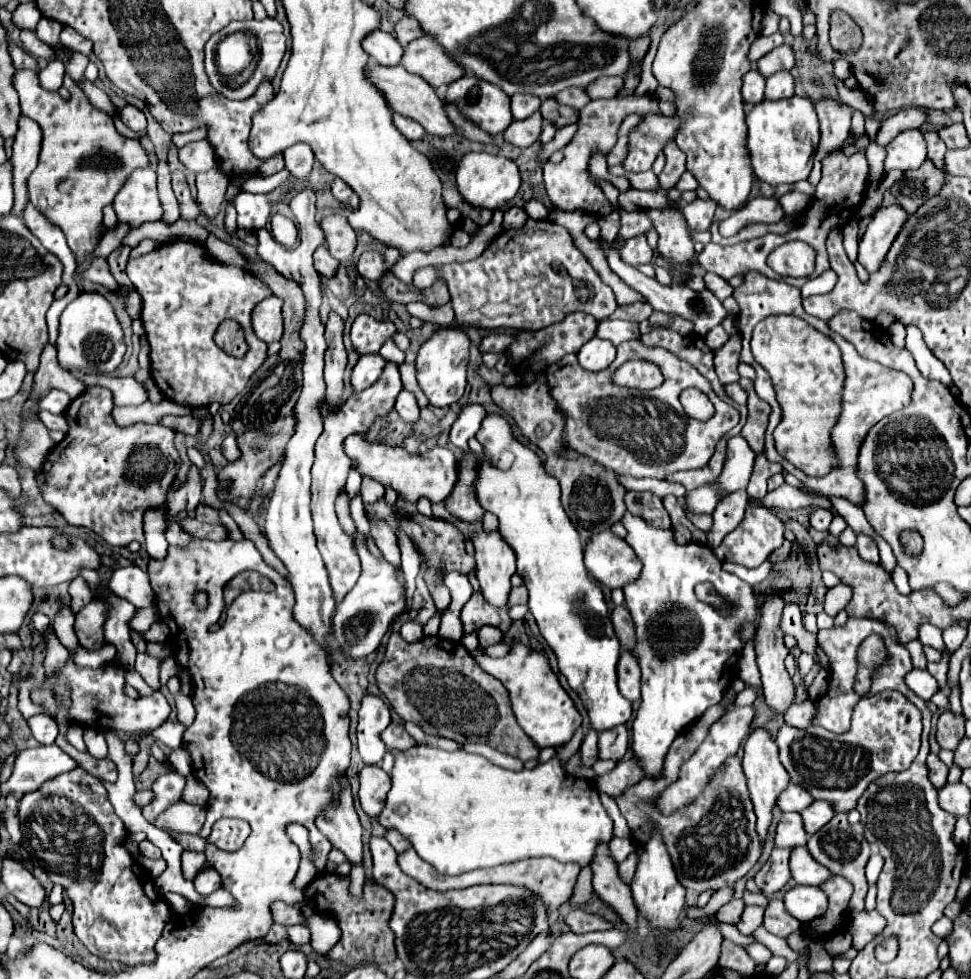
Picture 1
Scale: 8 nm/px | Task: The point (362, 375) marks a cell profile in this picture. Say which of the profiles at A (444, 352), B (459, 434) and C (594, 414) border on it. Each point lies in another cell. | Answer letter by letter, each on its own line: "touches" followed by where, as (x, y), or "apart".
A: apart
B: apart
C: apart

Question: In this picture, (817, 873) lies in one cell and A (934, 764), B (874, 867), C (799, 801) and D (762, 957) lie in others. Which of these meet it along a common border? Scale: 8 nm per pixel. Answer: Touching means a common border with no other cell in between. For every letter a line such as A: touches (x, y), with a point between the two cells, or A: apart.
A: apart
B: apart
C: apart
D: apart

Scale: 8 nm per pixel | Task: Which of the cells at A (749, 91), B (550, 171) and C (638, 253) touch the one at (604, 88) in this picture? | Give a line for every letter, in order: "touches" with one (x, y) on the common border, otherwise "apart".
A: apart
B: touches (603, 98)
C: apart

